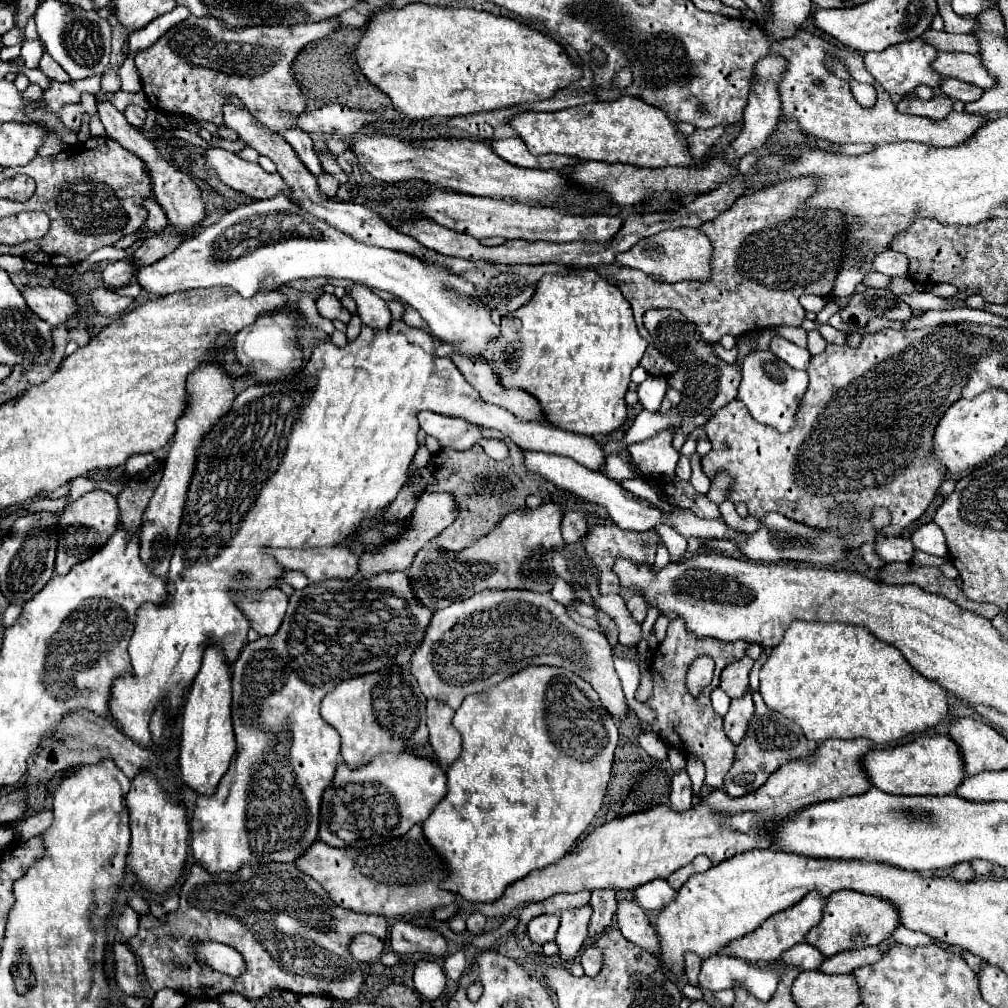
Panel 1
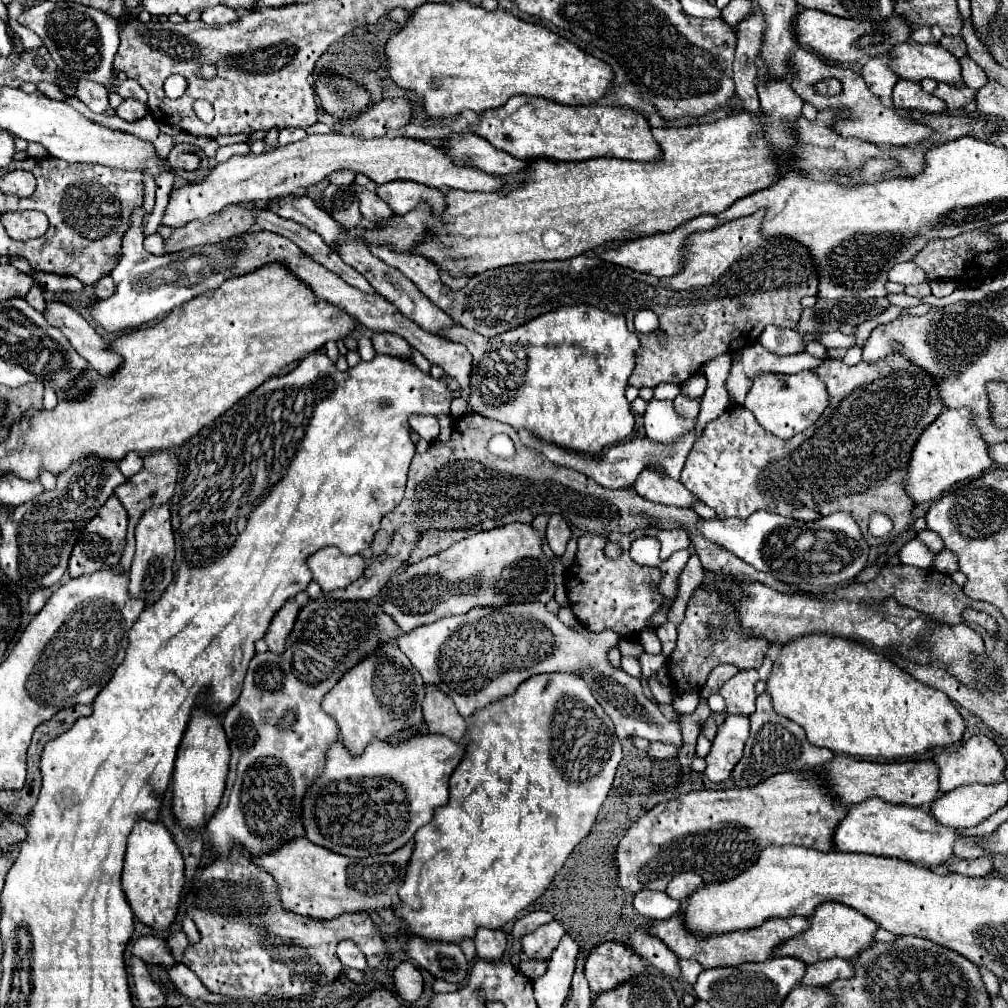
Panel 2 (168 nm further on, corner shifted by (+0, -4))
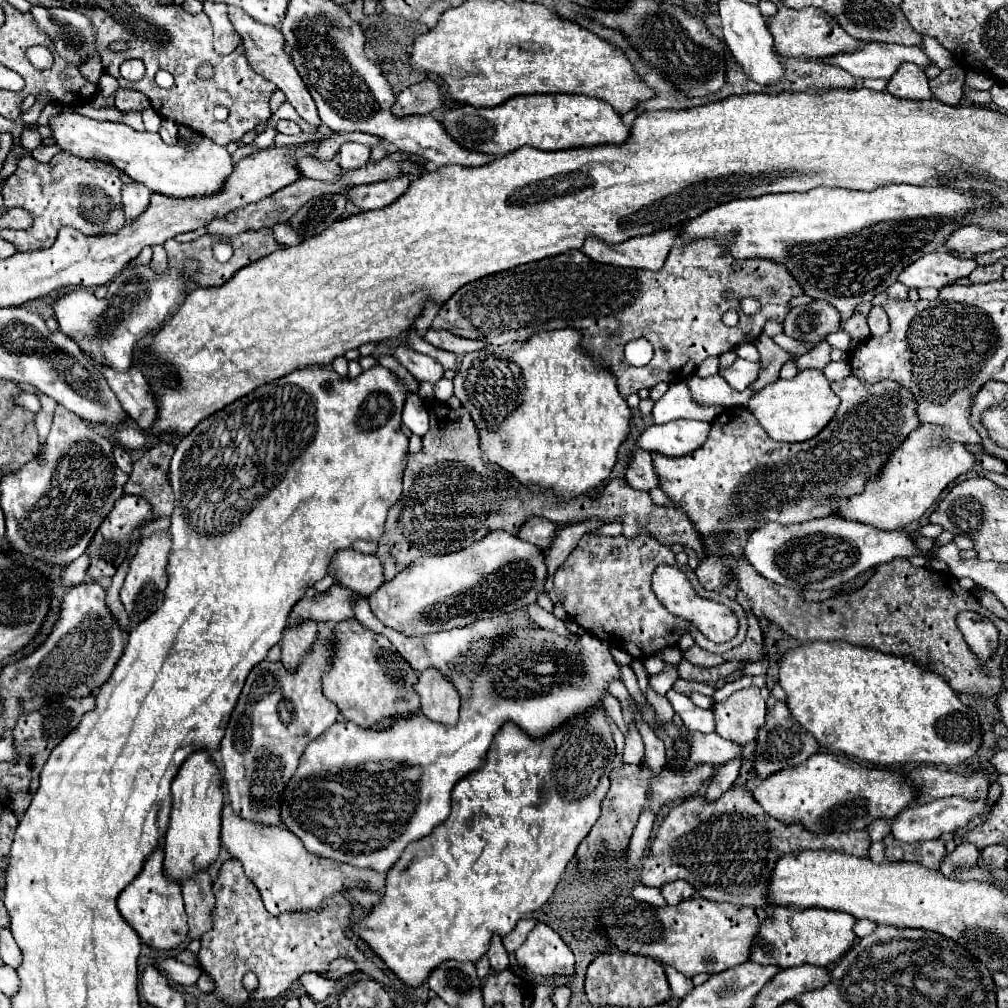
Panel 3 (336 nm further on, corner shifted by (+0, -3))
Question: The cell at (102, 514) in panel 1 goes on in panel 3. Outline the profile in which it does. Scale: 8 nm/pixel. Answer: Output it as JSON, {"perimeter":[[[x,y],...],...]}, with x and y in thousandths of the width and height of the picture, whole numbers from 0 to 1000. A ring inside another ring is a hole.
{"perimeter":[[[121,492],[117,496],[117,500],[113,500],[109,512],[105,512],[105,516],[101,518],[101,522],[97,524],[93,536],[89,538],[87,542],[87,550],[91,554],[91,560],[87,563],[87,571],[91,575],[99,575],[103,571],[113,571],[113,567],[117,565],[117,562],[121,560],[121,556],[125,554],[125,546],[129,542],[129,532],[131,532],[131,526],[137,524],[137,520],[143,520],[149,516],[149,498],[147,496],[141,496],[137,492]]]}

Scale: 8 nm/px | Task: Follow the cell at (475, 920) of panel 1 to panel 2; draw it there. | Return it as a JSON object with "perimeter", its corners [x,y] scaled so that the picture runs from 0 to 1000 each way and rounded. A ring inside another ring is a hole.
{"perimeter":[[[472,922],[470,928],[470,938],[472,938],[472,945],[476,951],[482,953],[492,953],[498,949],[500,941],[502,941],[502,928],[498,924],[490,924],[490,922]]]}

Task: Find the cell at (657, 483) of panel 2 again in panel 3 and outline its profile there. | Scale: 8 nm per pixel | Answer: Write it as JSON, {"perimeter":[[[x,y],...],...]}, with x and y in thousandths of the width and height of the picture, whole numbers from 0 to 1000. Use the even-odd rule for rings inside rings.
{"perimeter":[[[627,444],[627,458],[621,466],[621,478],[631,486],[653,484],[653,472],[649,470],[649,460],[645,448],[639,444]]]}

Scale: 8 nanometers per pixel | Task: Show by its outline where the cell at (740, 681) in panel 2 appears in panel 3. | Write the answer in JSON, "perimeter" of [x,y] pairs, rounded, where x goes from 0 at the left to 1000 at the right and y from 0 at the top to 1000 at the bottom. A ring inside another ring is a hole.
{"perimeter":[[[744,681],[728,687],[720,696],[708,700],[710,726],[734,740],[750,734],[752,722],[760,714],[760,696],[754,690],[754,683]]]}

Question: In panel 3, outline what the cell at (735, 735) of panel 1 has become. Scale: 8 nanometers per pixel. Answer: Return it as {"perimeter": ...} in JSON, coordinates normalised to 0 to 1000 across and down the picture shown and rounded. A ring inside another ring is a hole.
{"perimeter":[[[724,754],[722,758],[714,760],[712,766],[708,768],[708,772],[704,774],[704,780],[702,780],[698,792],[704,794],[704,796],[708,796],[708,794],[712,794],[718,786],[722,786],[722,784],[728,780],[730,772],[732,772],[732,764],[734,764],[734,754]]]}

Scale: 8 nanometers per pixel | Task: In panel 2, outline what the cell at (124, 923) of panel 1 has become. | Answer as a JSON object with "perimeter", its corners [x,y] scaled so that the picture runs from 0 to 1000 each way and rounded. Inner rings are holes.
{"perimeter":[[[151,928],[137,930],[131,938],[131,945],[135,949],[139,949],[143,955],[153,955],[153,957],[159,957],[159,959],[173,957],[173,951],[167,945],[163,934],[157,932],[157,930],[151,930]]]}

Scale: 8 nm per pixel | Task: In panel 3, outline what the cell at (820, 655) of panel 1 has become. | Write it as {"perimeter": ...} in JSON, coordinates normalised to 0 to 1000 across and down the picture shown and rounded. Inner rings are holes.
{"perimeter":[[[839,637],[796,639],[776,653],[774,681],[782,688],[786,710],[808,728],[813,740],[845,748],[865,758],[883,760],[909,756],[950,760],[966,752],[974,740],[970,708],[952,696],[935,671],[923,667],[923,663],[911,663],[911,659],[899,655],[899,651],[879,651],[867,643],[845,641]]]}

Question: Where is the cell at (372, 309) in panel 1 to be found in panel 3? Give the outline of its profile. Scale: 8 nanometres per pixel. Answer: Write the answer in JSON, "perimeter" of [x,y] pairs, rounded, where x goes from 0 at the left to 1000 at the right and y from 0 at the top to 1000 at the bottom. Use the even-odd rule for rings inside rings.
{"perimeter":[[[397,343],[391,349],[391,355],[403,365],[407,367],[409,373],[413,373],[413,377],[417,379],[435,379],[440,373],[440,365],[437,359],[433,359],[427,353],[421,353],[417,349],[411,349],[409,345]]]}

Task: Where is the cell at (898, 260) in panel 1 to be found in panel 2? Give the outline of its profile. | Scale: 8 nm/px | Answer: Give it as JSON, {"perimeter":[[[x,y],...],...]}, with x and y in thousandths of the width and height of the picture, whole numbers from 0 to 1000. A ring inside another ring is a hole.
{"perimeter":[[[897,259],[893,263],[887,263],[881,271],[881,277],[887,279],[887,281],[895,281],[895,283],[907,283],[907,281],[921,279],[917,269],[905,259]]]}

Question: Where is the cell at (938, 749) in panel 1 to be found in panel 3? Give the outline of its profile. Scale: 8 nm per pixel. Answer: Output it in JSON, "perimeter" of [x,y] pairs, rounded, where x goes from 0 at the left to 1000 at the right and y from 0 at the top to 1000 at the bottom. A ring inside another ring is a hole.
{"perimeter":[[[808,748],[798,758],[764,768],[744,782],[760,808],[778,817],[796,817],[808,827],[857,823],[865,813],[885,813],[905,798],[909,784],[897,778],[899,770],[857,762],[833,748]]]}

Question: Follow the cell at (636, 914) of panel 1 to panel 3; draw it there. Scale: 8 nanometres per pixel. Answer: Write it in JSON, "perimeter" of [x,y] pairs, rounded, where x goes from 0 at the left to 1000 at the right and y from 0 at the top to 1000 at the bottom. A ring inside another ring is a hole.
{"perimeter":[[[659,958],[659,962],[661,962],[661,968],[663,968],[663,974],[665,974],[669,988],[677,990],[677,988],[681,988],[681,984],[685,984],[685,980],[688,980],[687,972],[681,970],[679,966],[675,966],[673,962],[669,962],[667,958]]]}

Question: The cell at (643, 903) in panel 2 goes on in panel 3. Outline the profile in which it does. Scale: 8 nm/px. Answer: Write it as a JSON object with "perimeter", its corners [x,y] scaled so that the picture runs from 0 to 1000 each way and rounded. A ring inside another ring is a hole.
{"perimeter":[[[633,877],[633,879],[629,879],[627,881],[627,885],[625,885],[631,893],[635,893],[635,895],[641,895],[641,897],[647,897],[647,899],[661,899],[661,893],[659,893],[659,889],[657,889],[657,885],[655,885],[655,881],[647,881],[647,879],[639,879],[639,877]]]}

